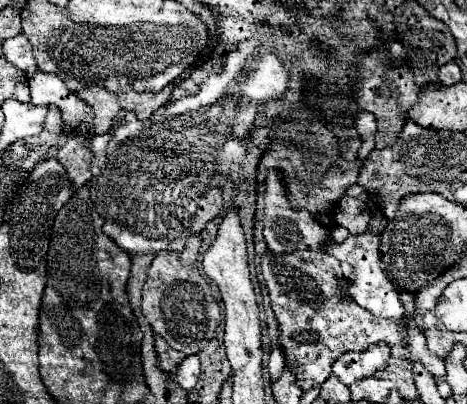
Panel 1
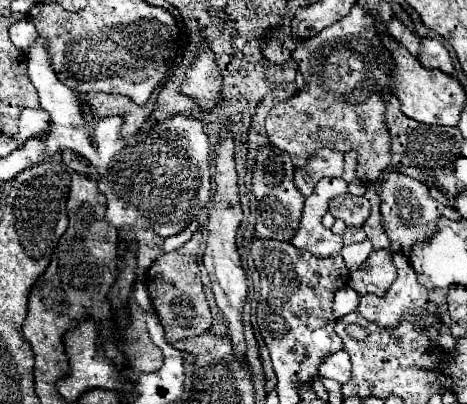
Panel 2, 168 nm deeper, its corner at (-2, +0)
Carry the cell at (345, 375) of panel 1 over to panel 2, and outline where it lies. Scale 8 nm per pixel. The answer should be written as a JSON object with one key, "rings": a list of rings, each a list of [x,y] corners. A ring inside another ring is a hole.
{"rings":[[[338,351],[330,355],[322,365],[320,365],[320,377],[334,379],[338,383],[348,383],[350,377],[350,357],[344,351]]]}

